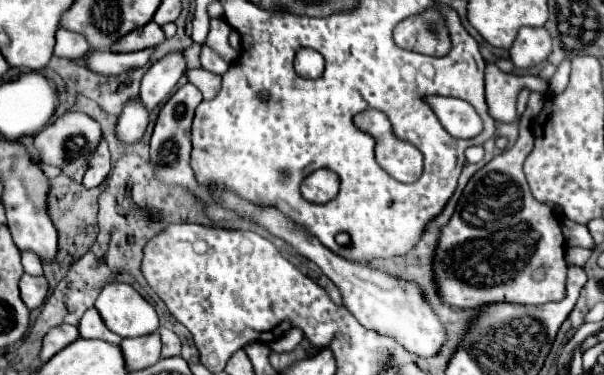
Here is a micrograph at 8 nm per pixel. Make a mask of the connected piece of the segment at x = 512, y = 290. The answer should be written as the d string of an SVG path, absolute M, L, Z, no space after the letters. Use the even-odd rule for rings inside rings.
M531 93L527 109L521 115L517 143L469 179L455 215L441 227L433 255L433 277L441 303L459 309L477 309L495 301L543 305L565 297L565 241L557 215L549 205L539 203L531 195L523 173L523 163L533 151L529 125L541 111L543 99L543 93ZM537 269L545 273L541 281L533 279L533 271Z

